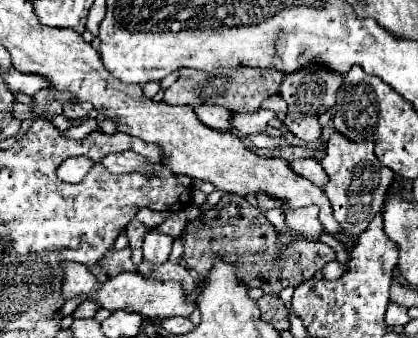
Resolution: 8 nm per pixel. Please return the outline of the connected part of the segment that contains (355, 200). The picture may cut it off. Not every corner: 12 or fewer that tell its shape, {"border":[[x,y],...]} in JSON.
{"border":[[338,131],[320,165],[342,231],[356,239],[380,211],[394,173],[372,141]]}

